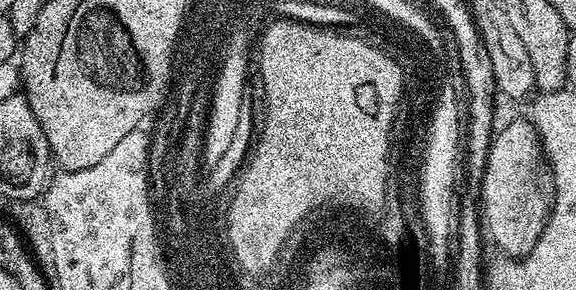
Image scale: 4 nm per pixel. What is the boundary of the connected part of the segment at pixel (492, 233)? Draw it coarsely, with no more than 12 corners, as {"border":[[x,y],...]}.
{"border":[[536,123],[489,145],[479,201],[488,239],[528,256],[556,198]]}

